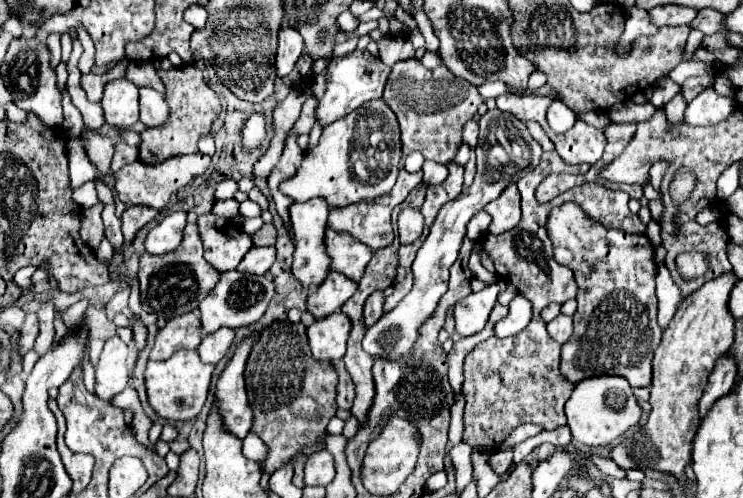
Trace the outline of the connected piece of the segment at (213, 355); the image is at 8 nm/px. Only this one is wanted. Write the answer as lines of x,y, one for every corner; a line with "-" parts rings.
218,328
214,334
206,334
198,346
198,354
206,364
218,364
234,340
232,328

